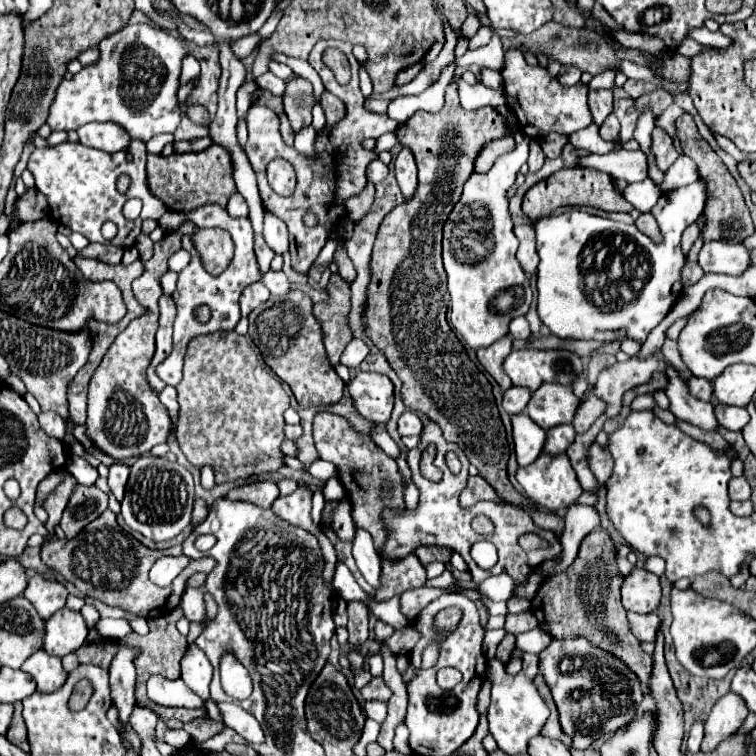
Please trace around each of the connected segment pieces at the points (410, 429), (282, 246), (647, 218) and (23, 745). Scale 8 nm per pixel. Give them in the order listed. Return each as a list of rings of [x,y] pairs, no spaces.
[[[403,412],[399,418],[399,434],[401,436],[417,436],[423,428],[421,418],[415,412]]]
[[[265,212],[265,240],[269,244],[269,248],[273,252],[277,252],[279,256],[289,252],[289,238],[287,238],[287,228],[283,226],[283,222],[279,222],[279,218],[271,216]]]
[[[651,213],[641,214],[635,221],[635,225],[641,232],[648,235],[656,243],[661,242],[662,236],[659,235],[659,227]]]
[[[17,702],[17,704],[15,704],[15,714],[13,714],[13,722],[11,722],[9,730],[7,730],[7,738],[9,738],[9,740],[11,740],[13,744],[15,744],[15,746],[19,746],[21,750],[25,750],[25,752],[29,754],[27,728],[25,728],[25,722],[23,722],[21,710],[23,710],[23,706],[21,706],[21,702]]]

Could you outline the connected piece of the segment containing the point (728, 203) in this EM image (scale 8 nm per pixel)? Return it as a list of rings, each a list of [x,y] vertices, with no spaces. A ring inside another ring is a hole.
[[[683,114],[677,122],[677,138],[681,142],[681,150],[685,156],[693,158],[699,170],[699,178],[703,178],[707,182],[707,202],[705,202],[705,226],[703,226],[703,240],[721,240],[721,242],[743,242],[747,236],[751,236],[755,232],[753,222],[751,222],[751,214],[745,206],[745,200],[739,192],[739,186],[735,182],[735,178],[729,174],[727,166],[721,162],[721,158],[713,152],[713,148],[699,136],[697,126],[693,122],[690,114]]]

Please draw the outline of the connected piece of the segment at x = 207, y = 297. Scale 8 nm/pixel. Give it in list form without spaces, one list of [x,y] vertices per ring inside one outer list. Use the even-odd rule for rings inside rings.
[[[207,204],[207,206],[199,206],[191,212],[165,212],[159,220],[159,226],[165,234],[173,234],[181,228],[181,224],[185,222],[193,222],[195,226],[199,228],[223,228],[231,234],[233,242],[235,242],[235,256],[231,260],[231,264],[227,266],[227,270],[219,276],[211,276],[205,272],[205,268],[201,266],[201,260],[195,252],[195,246],[191,244],[191,238],[189,236],[183,236],[181,242],[183,242],[183,248],[191,254],[191,262],[187,264],[187,268],[179,274],[179,282],[177,282],[177,290],[173,292],[173,300],[175,300],[175,306],[177,306],[177,318],[175,318],[175,332],[173,332],[173,352],[171,356],[157,368],[157,374],[159,378],[165,382],[165,384],[171,384],[171,386],[177,386],[181,382],[181,368],[183,368],[183,354],[187,352],[187,346],[189,342],[195,338],[195,336],[201,336],[201,334],[211,334],[211,332],[219,332],[219,330],[233,330],[235,324],[239,322],[241,318],[241,312],[239,312],[239,296],[243,292],[245,286],[249,286],[251,282],[259,280],[261,274],[259,274],[259,266],[257,266],[257,258],[255,258],[255,252],[253,252],[253,230],[251,230],[251,222],[249,218],[231,218],[227,214],[227,210],[219,204]],[[199,306],[209,306],[211,310],[211,318],[209,322],[201,324],[195,320],[195,310]]]

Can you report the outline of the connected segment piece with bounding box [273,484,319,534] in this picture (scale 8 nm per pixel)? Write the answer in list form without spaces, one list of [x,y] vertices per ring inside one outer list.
[[[299,484],[299,488],[293,494],[277,498],[273,502],[273,510],[283,520],[317,534],[319,530],[317,530],[317,526],[313,524],[313,518],[311,518],[311,496],[313,496],[311,488],[307,484]]]

